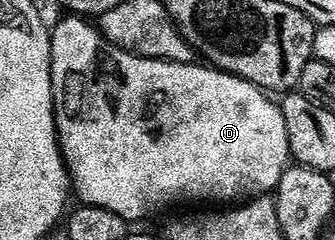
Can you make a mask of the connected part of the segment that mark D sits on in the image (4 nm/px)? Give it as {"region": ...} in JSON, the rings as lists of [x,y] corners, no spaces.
{"region":[[[66,16],[58,27],[53,27],[50,35],[50,47],[52,48],[52,88],[54,89],[54,119],[58,125],[58,144],[62,148],[62,156],[66,159],[66,169],[70,172],[70,181],[72,190],[75,195],[82,197],[81,201],[87,206],[99,206],[100,208],[108,208],[112,212],[116,212],[116,216],[124,216],[124,220],[131,224],[137,224],[141,218],[146,218],[149,214],[158,214],[161,210],[166,210],[169,206],[174,206],[177,202],[206,202],[202,204],[218,204],[214,202],[226,202],[222,204],[238,204],[243,200],[251,198],[260,198],[270,196],[275,193],[280,184],[280,180],[284,176],[284,172],[291,165],[292,155],[290,152],[290,141],[288,140],[288,128],[284,124],[284,116],[282,115],[282,107],[277,101],[273,102],[273,97],[267,96],[258,87],[250,82],[245,82],[243,78],[238,78],[234,74],[223,74],[217,68],[211,68],[209,65],[187,64],[185,62],[161,62],[158,58],[137,58],[134,54],[129,54],[126,50],[121,50],[118,46],[114,46],[103,35],[101,29],[97,25],[89,26],[87,19],[82,16]]]}

